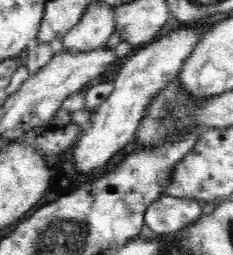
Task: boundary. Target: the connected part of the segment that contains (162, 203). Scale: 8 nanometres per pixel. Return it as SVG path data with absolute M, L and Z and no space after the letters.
M163 194L152 202L144 214L143 224L155 233L155 236L175 234L185 226L193 224L202 215L202 203L176 196Z

